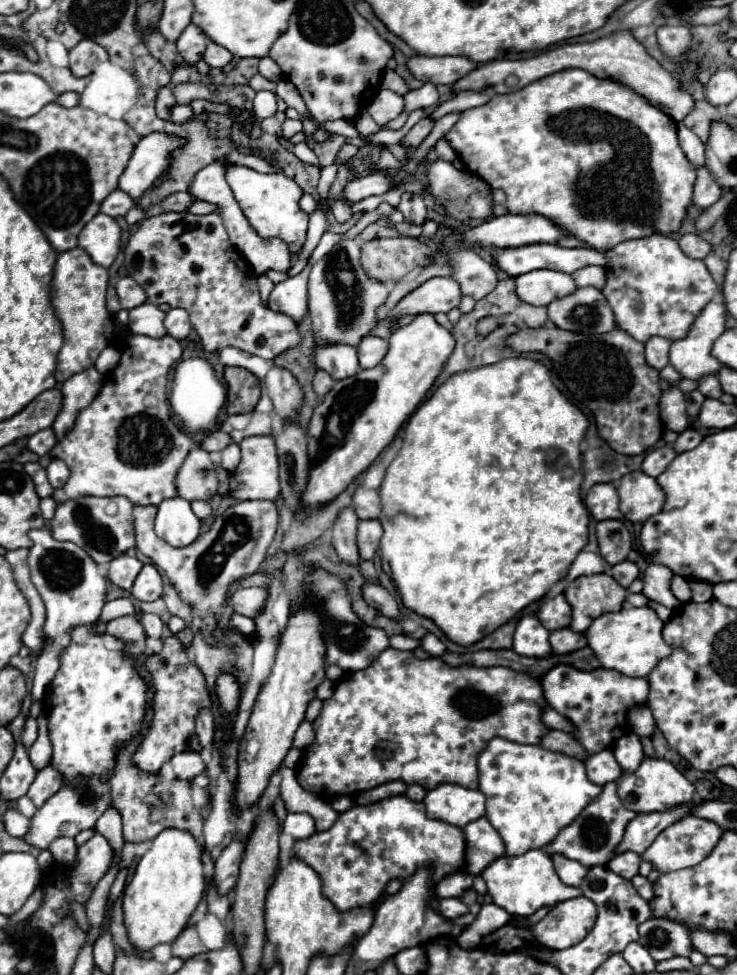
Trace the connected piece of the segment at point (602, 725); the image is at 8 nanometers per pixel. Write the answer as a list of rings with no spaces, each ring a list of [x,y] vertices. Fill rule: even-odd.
[[[555,665],[541,679],[541,685],[547,703],[573,725],[571,735],[583,745],[589,755],[595,755],[603,749],[611,749],[613,743],[629,731],[629,709],[637,705],[647,705],[649,695],[647,679],[621,677],[619,673],[601,667],[593,671],[579,671],[569,665]]]

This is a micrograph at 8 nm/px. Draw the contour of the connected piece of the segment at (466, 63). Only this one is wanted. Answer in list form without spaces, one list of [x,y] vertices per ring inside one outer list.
[[[415,55],[407,59],[407,69],[411,75],[423,83],[433,85],[451,85],[461,79],[465,73],[473,71],[477,63],[467,57],[423,57]]]

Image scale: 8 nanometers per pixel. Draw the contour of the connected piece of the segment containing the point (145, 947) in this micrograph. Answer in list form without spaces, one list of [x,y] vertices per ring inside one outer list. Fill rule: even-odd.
[[[165,829],[139,859],[131,883],[123,891],[123,925],[137,951],[151,951],[159,943],[173,943],[185,929],[205,891],[201,851],[197,841],[179,829]]]

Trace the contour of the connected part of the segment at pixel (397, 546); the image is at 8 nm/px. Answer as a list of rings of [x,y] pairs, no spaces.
[[[515,357],[503,359],[493,365],[485,365],[471,371],[461,371],[449,377],[431,399],[427,399],[409,419],[405,427],[405,437],[401,451],[393,459],[393,463],[385,471],[385,479],[379,487],[381,493],[381,525],[385,529],[381,537],[381,561],[383,571],[393,579],[397,591],[401,593],[401,601],[407,609],[417,615],[429,617],[453,643],[461,647],[471,647],[481,641],[485,635],[493,633],[501,625],[509,623],[521,609],[531,605],[533,601],[545,597],[549,589],[567,577],[567,571],[577,557],[577,553],[587,545],[587,525],[589,511],[581,501],[581,451],[579,443],[587,431],[587,417],[571,405],[559,389],[553,385],[549,371],[545,365],[533,359]]]

